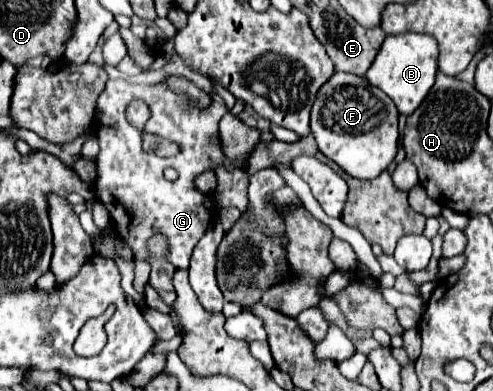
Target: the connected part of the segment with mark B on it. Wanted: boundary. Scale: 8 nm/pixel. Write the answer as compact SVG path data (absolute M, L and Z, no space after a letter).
M404 32L388 36L372 62L366 78L370 84L380 88L384 94L392 98L392 102L398 106L400 114L412 114L420 102L426 98L428 90L434 84L438 72L438 44L436 38L430 34L416 34L416 32Z

